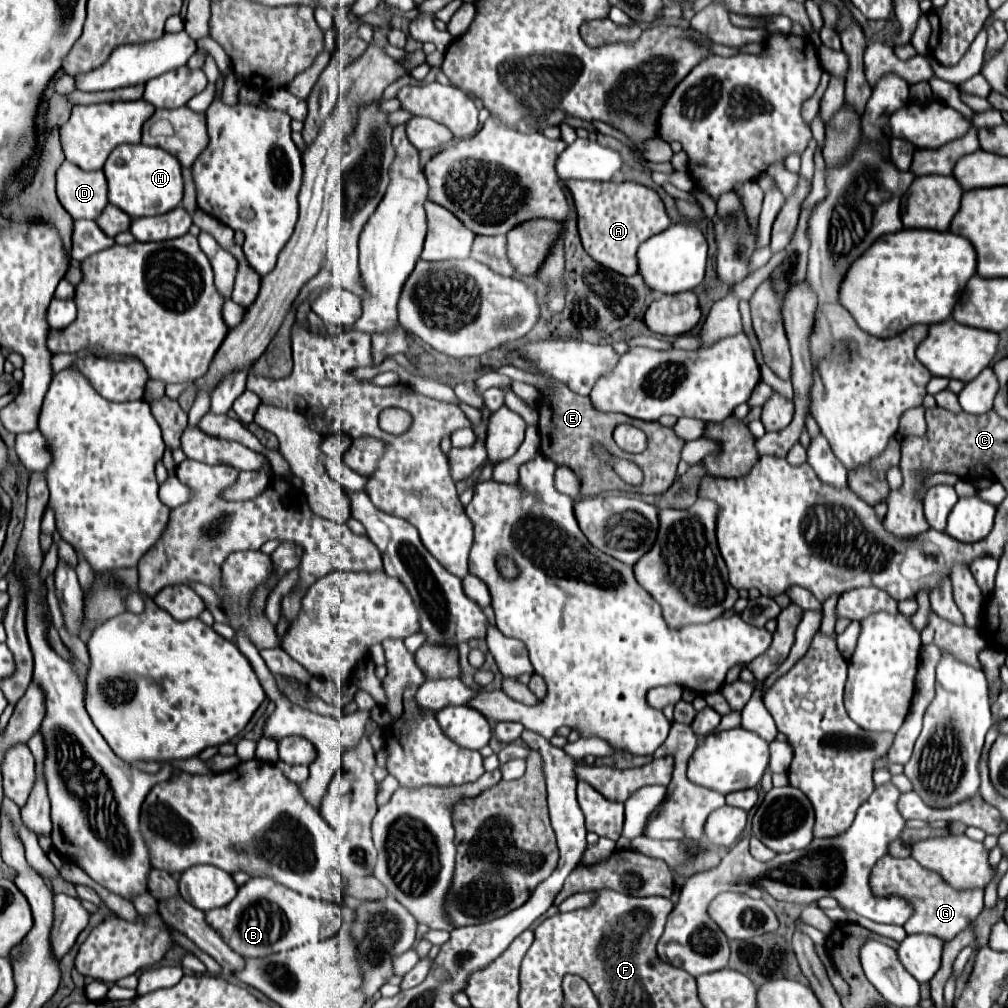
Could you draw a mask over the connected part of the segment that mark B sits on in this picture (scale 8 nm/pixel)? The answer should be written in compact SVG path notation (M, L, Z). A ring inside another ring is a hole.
M255 877L239 887L235 899L221 909L205 913L207 923L239 953L241 957L267 957L271 953L289 951L309 941L333 937L343 925L341 905L303 897L271 879Z

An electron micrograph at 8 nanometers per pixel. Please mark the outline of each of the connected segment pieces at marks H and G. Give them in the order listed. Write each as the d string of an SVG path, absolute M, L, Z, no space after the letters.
M119 145L111 151L103 165L107 177L107 199L111 205L125 211L131 219L161 215L175 209L183 199L183 177L179 161L159 149L147 145Z
M887 855L879 859L871 871L871 891L877 897L907 897L907 901L913 905L913 915L905 923L905 931L931 933L945 941L951 941L957 933L967 929L967 925L983 911L983 889L951 889L951 885L947 885L939 873L917 865L911 857L895 859Z

